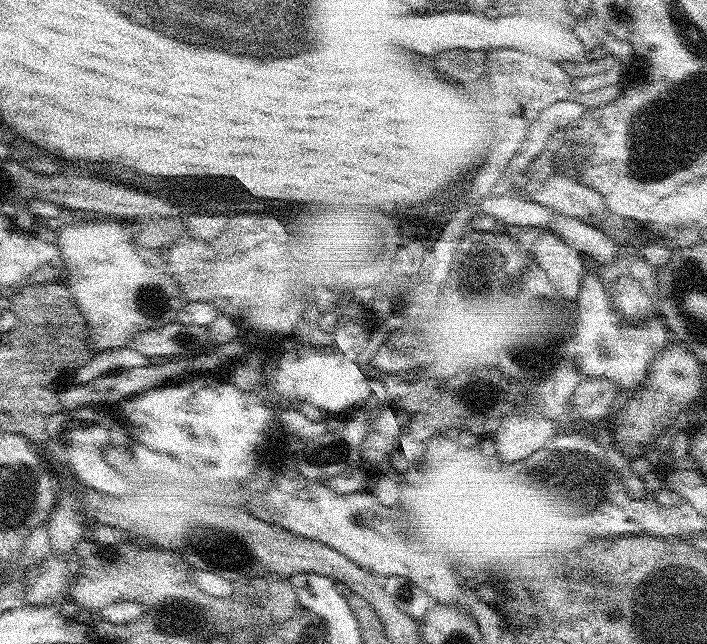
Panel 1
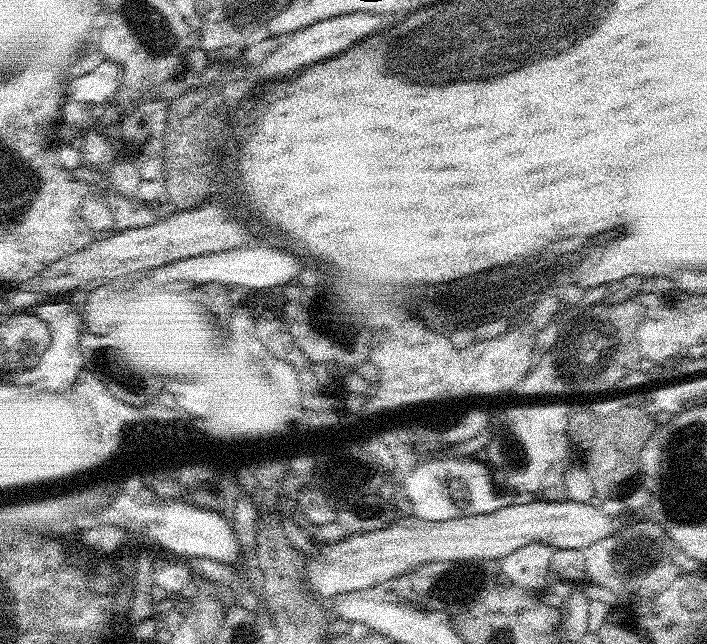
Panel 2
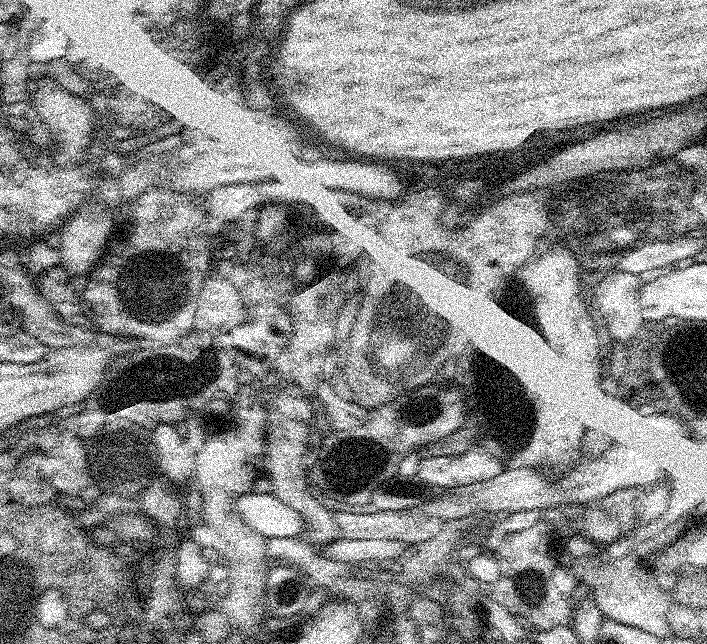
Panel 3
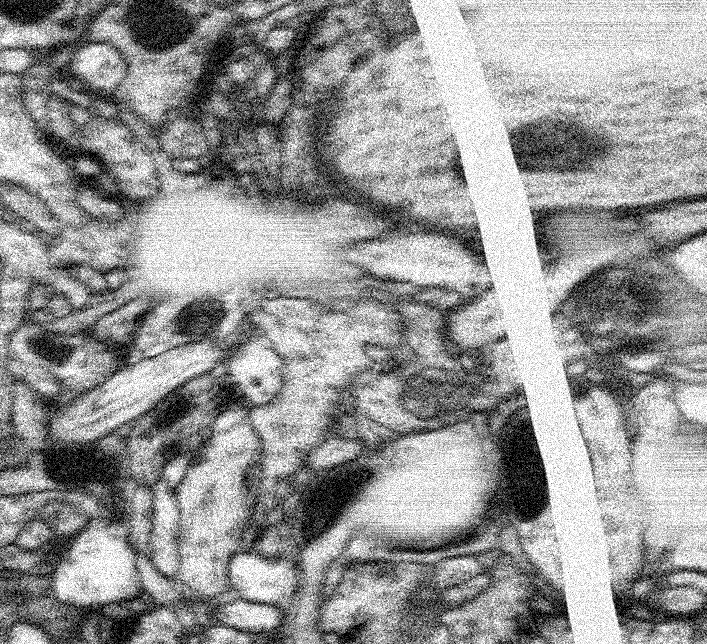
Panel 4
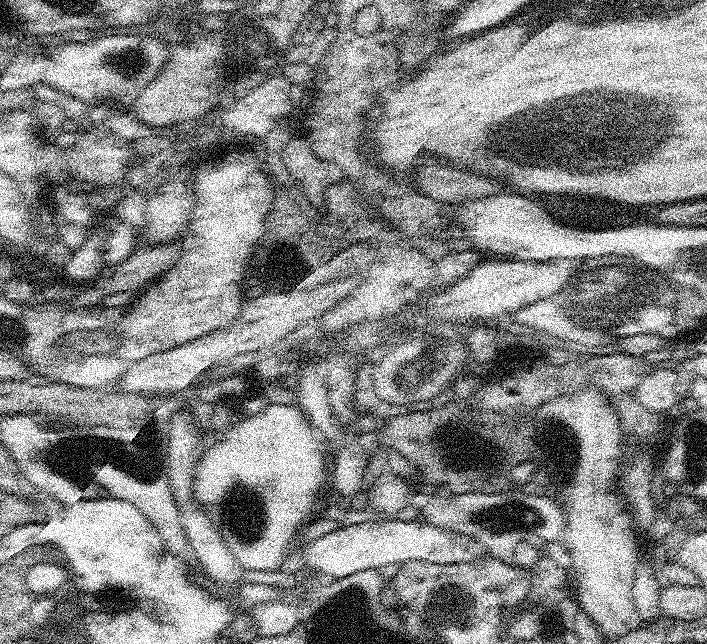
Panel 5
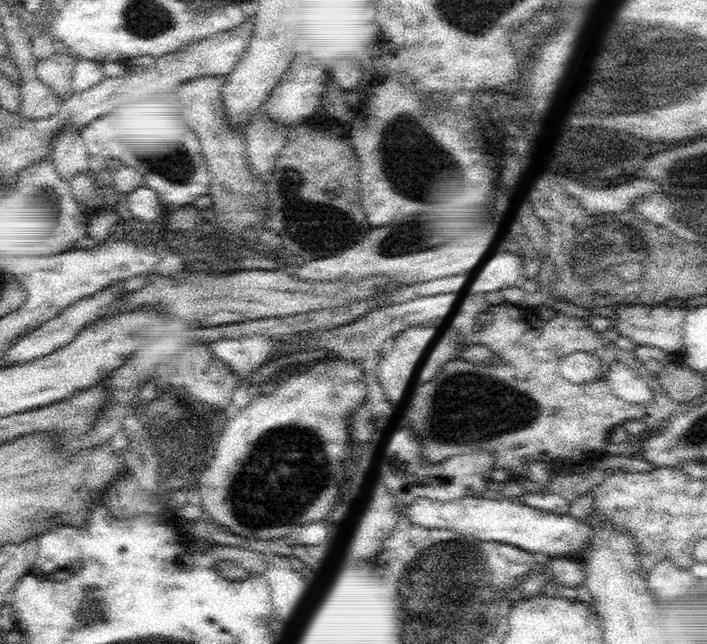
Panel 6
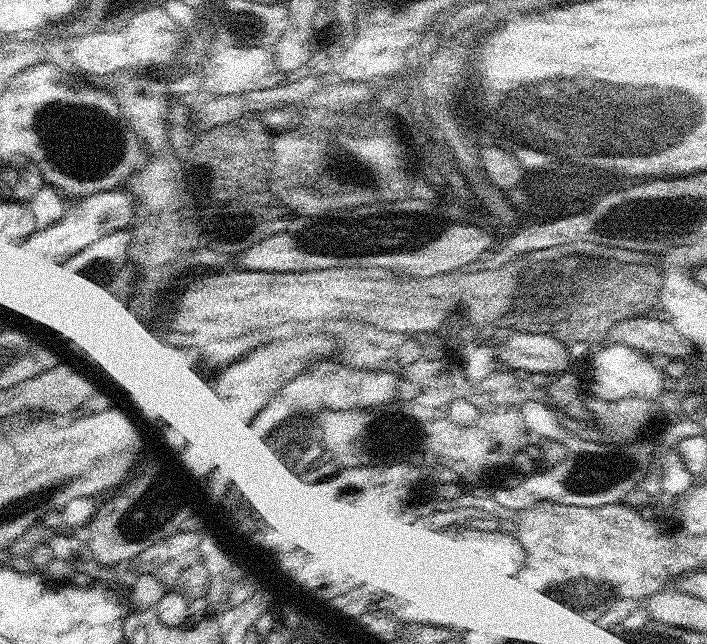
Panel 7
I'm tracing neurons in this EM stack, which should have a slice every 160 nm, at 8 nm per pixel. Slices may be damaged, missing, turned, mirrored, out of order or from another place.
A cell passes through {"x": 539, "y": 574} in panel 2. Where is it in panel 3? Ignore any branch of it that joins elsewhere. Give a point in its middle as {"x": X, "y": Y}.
{"x": 520, "y": 522}

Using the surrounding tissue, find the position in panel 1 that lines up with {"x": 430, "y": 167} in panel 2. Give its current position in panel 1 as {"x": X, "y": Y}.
{"x": 267, "y": 116}

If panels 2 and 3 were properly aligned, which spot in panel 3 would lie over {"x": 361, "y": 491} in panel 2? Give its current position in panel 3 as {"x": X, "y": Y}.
{"x": 373, "y": 470}

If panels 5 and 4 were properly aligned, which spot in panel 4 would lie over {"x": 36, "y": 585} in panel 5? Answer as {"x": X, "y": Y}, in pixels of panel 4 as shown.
{"x": 12, "y": 609}

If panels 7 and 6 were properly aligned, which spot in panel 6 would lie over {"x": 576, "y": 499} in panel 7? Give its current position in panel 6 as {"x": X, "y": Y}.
{"x": 661, "y": 463}

